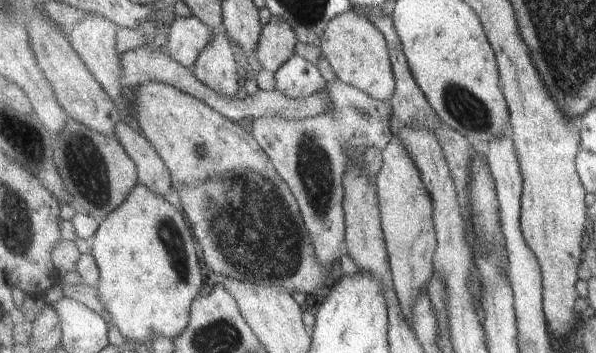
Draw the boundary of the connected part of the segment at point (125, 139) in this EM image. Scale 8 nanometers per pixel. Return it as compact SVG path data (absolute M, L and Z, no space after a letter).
M123 120L117 122L115 136L139 168L139 182L157 195L175 199L170 191L172 176L168 166L148 138L142 132L130 128Z

